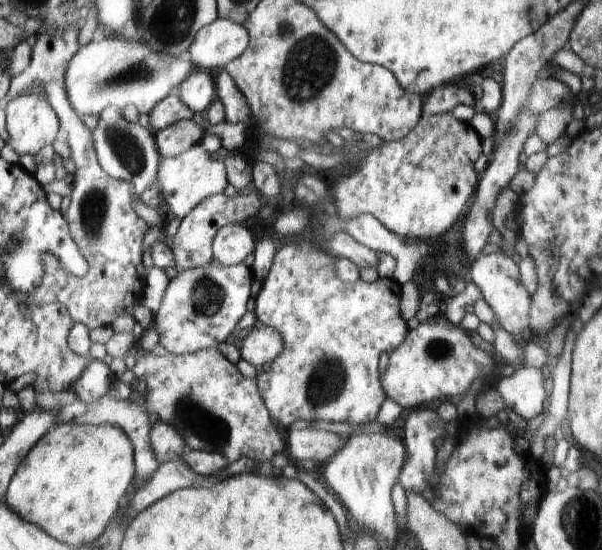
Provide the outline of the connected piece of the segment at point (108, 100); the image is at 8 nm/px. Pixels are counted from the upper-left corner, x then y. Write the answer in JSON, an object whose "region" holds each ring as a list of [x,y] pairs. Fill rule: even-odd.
{"region":[[[106,37],[81,46],[70,61],[66,71],[67,95],[73,108],[81,115],[99,117],[106,109],[113,107],[121,113],[127,105],[136,107],[139,114],[149,115],[155,105],[161,103],[171,92],[177,91],[197,67],[189,51],[181,55],[157,53],[149,43],[141,39],[127,40]]]}

